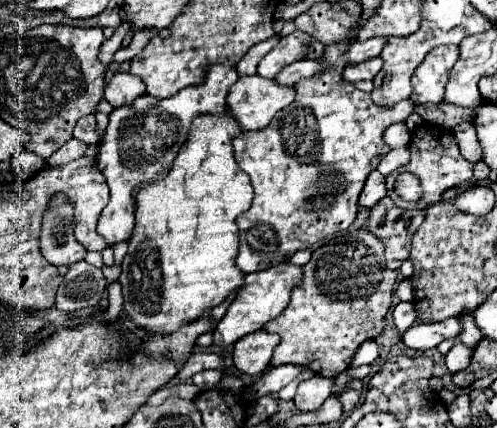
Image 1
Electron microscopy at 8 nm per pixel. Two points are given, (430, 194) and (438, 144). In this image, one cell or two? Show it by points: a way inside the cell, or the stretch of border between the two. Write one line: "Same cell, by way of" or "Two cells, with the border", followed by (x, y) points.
Same cell, by way of (426, 163), (436, 152)

